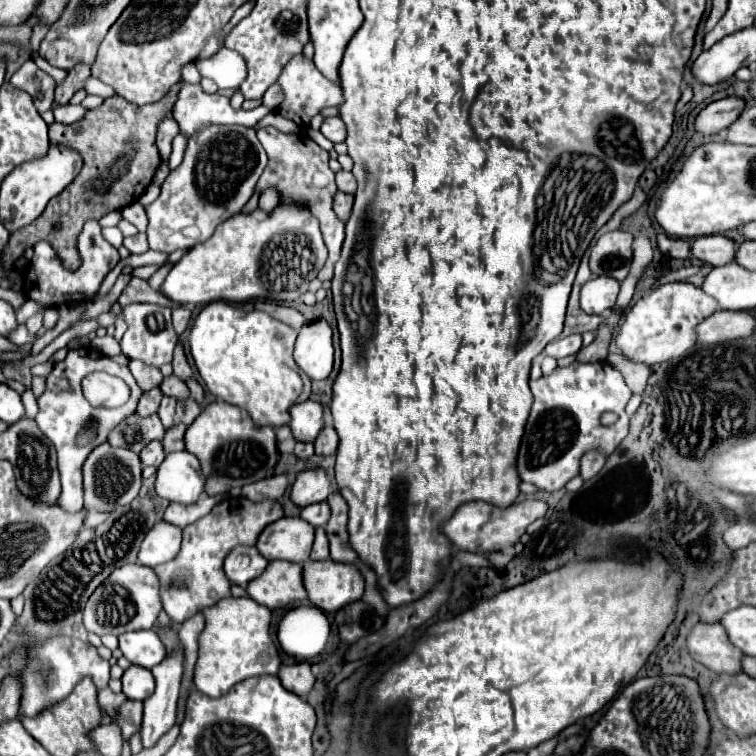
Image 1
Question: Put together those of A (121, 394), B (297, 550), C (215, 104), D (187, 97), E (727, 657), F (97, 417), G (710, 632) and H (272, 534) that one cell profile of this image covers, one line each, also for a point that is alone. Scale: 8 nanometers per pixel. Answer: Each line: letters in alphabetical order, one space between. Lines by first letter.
A
B H
C D
E G
F

